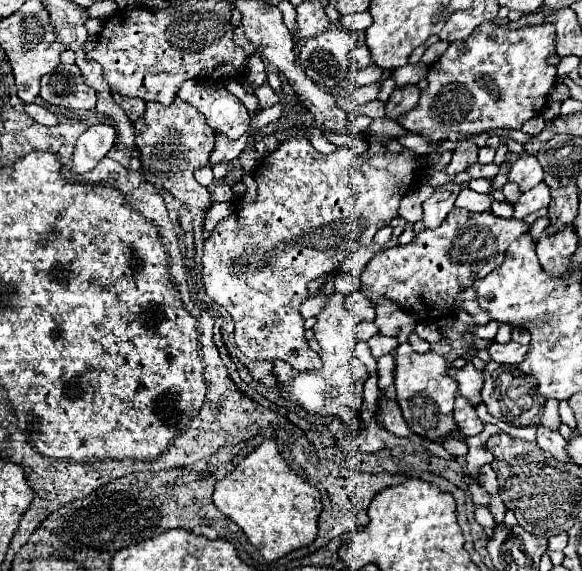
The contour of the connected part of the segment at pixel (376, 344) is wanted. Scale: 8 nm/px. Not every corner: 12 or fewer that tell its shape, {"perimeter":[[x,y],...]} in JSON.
{"perimeter":[[374,335],[368,341],[372,355],[394,355],[398,339]]}

